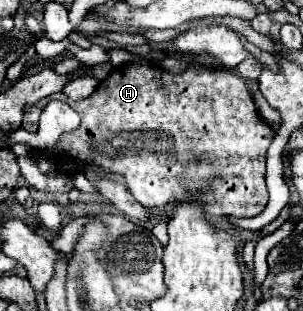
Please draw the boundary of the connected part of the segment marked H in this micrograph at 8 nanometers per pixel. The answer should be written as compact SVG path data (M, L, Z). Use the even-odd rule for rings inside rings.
M145 59L133 61L115 67L87 99L71 101L63 93L53 93L43 97L33 107L23 107L21 127L35 133L41 109L51 99L69 103L81 115L81 125L71 133L63 133L57 141L61 161L57 161L57 155L45 149L33 149L33 159L51 159L57 173L61 171L67 177L73 177L83 165L93 161L103 171L123 175L131 195L147 209L157 209L167 203L173 205L177 199L185 199L185 191L193 191L193 195L201 193L205 199L205 211L209 211L211 217L255 217L265 209L269 199L265 187L265 151L275 133L257 115L253 95L245 79L237 73L223 67L203 67L191 63L183 73L173 75L157 65L151 67L151 63Z

